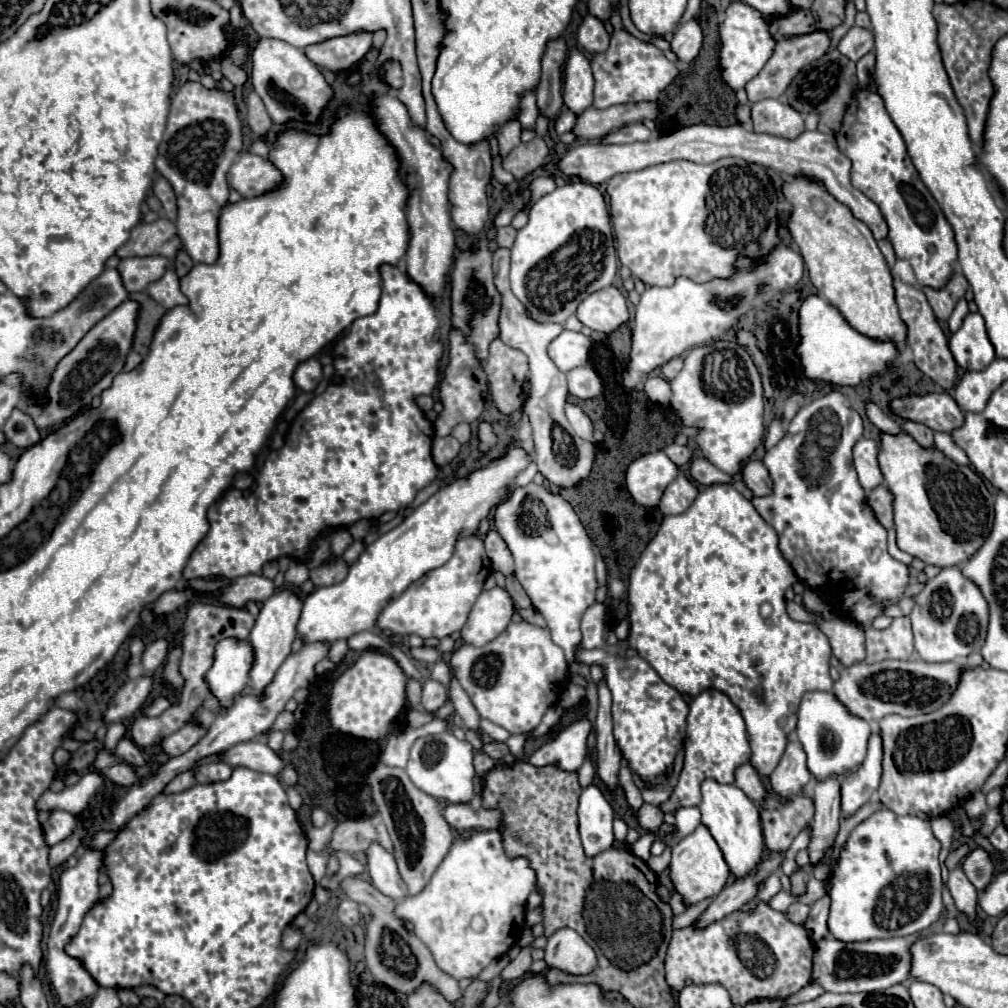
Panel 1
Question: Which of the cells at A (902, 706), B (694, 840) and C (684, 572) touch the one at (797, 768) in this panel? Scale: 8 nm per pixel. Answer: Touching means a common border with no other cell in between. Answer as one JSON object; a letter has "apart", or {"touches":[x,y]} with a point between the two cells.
{"A":"apart","B":"apart","C":{"touches":[781,755]}}

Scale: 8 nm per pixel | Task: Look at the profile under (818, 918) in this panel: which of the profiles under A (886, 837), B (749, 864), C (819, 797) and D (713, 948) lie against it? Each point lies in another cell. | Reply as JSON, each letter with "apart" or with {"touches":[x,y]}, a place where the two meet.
{"A":{"touches":[828,914]},"B":"apart","C":"apart","D":{"touches":[807,934]}}

